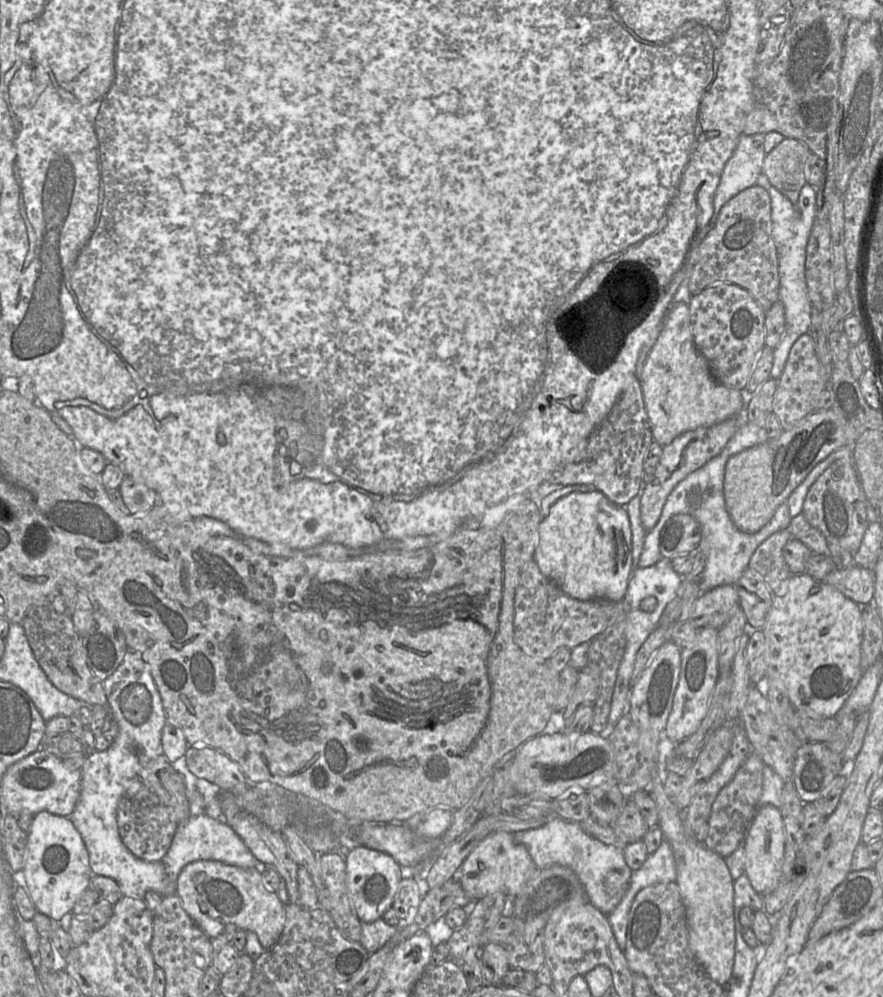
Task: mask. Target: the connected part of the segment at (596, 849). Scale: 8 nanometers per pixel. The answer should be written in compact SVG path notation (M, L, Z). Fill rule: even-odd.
M553 815L541 827L513 834L515 839L526 847L538 869L553 865L571 869L583 885L588 902L605 915L611 913L625 895L632 871L624 859L623 847L600 842L586 834L579 823Z

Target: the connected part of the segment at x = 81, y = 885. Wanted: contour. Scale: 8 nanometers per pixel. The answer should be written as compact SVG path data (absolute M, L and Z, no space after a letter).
M47 811L34 815L27 833L22 873L25 888L36 911L46 915L53 922L58 922L72 911L75 901L89 888L93 875L86 846L69 817Z

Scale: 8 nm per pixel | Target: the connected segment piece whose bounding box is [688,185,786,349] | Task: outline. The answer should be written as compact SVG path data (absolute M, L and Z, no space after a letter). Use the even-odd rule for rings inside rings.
M754 185L751 187L746 188L745 190L741 191L733 198L731 198L727 203L723 205L721 208L716 224L713 229L711 229L705 236L705 238L701 239L698 244L696 245L693 255L690 256L689 260L690 263L693 263L693 267L691 268L691 277L689 280L689 291L694 296L705 290L707 287L717 283L733 283L738 285L744 289L746 289L758 302L760 307L765 313L765 346L768 346L771 349L775 349L780 341L783 338L784 331L786 329L786 317L785 317L785 307L783 303L779 299L779 270L778 270L778 253L775 241L773 239L772 234L772 208L771 208L771 199L768 191L761 187L760 185Z

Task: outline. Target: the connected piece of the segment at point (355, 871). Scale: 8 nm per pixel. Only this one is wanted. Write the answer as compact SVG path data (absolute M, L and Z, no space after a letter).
M358 845L343 853L346 863L346 886L350 904L362 923L374 922L392 907L405 870L389 854Z

